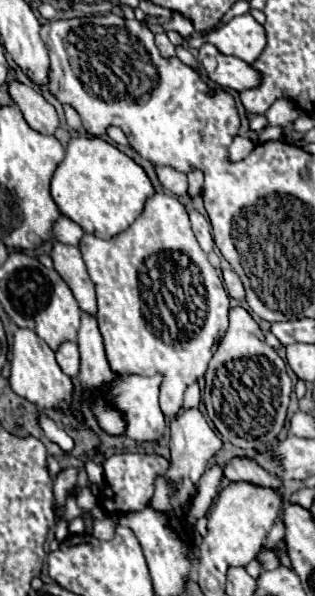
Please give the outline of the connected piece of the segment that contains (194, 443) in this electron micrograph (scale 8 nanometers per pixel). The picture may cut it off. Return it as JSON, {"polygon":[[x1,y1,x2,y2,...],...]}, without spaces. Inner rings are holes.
{"polygon":[[182,409,172,421,170,421,170,471,158,479,158,487,154,491,152,507,158,507,160,511,174,511,174,515,182,515,182,507,186,505,186,499,194,495,194,483,198,483,200,475,206,471,208,461,212,455,222,447,222,441,216,437,216,433,208,427,206,419,198,409]]}

